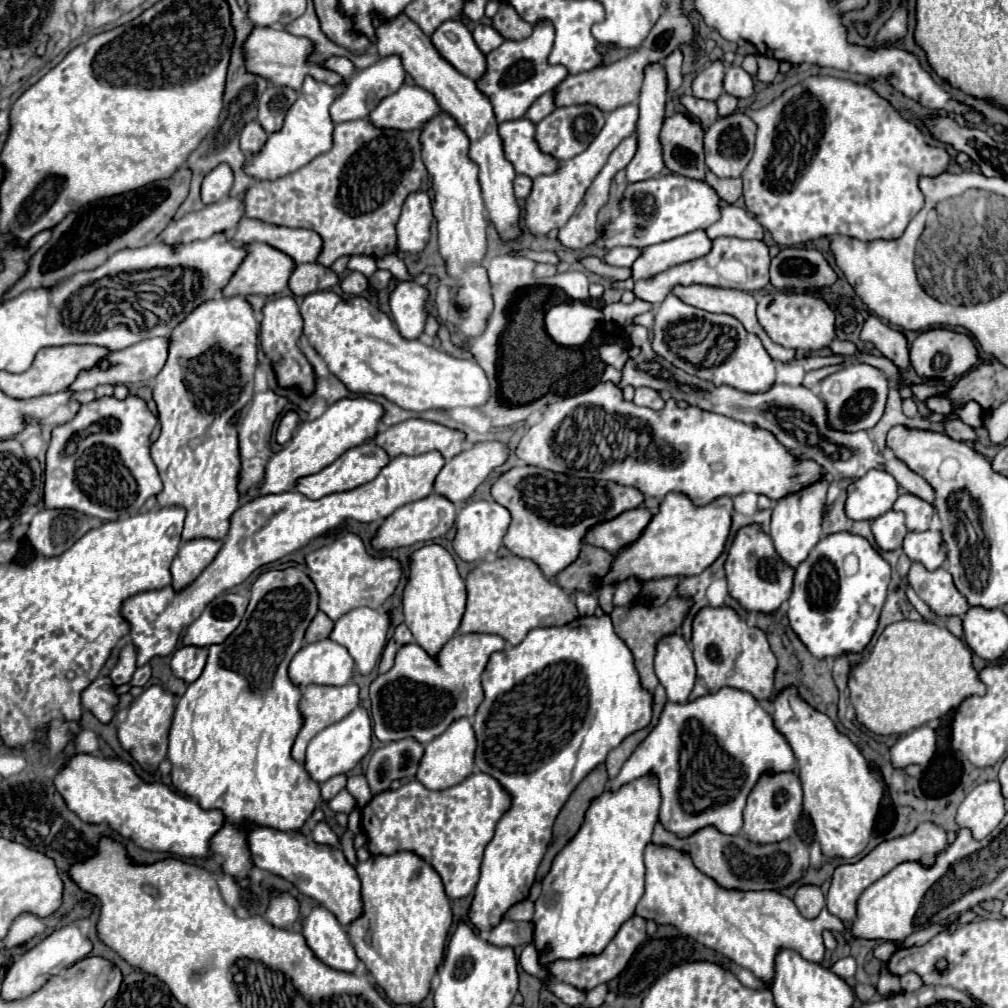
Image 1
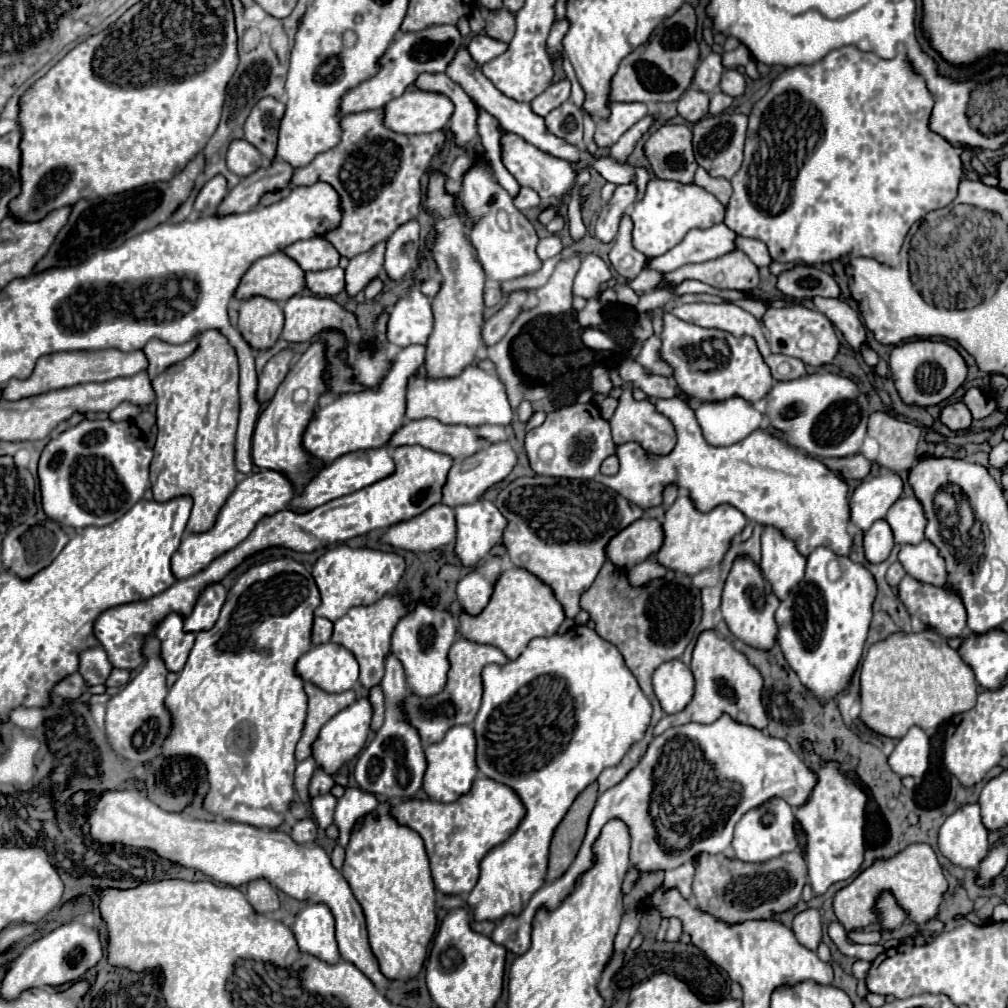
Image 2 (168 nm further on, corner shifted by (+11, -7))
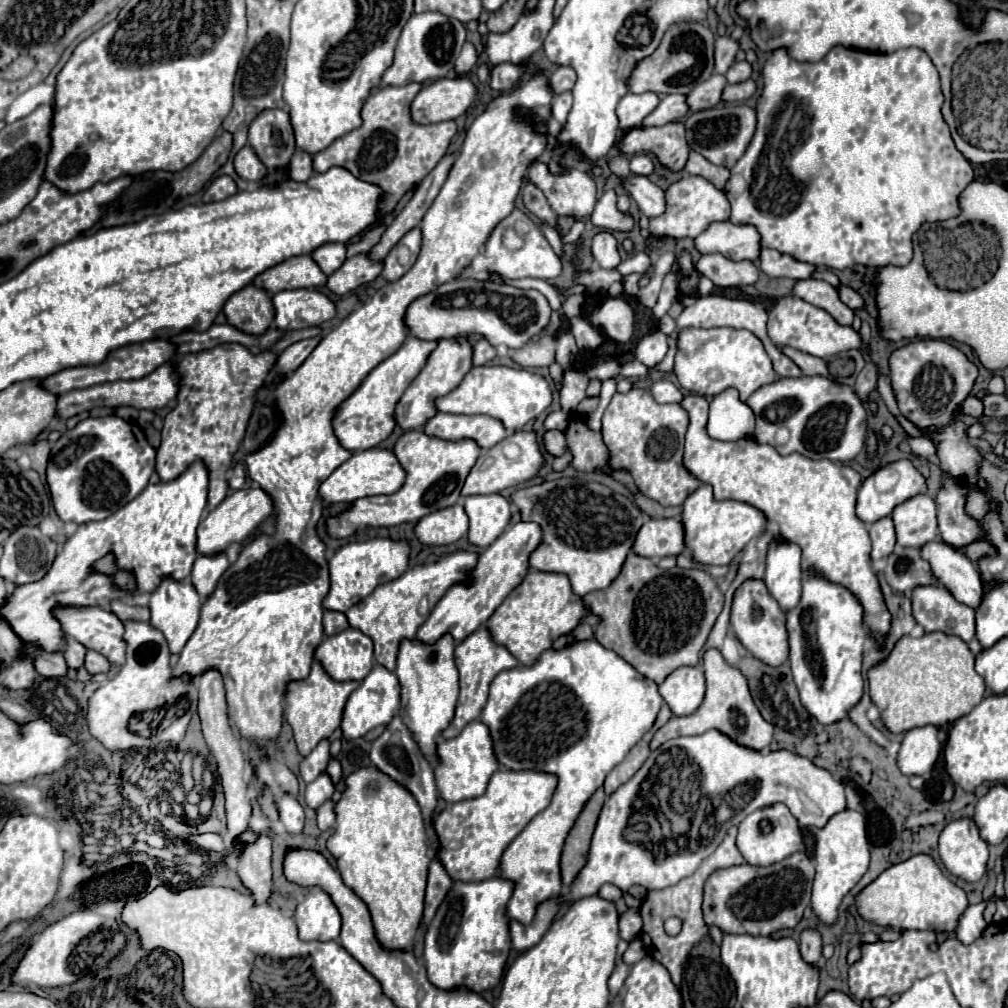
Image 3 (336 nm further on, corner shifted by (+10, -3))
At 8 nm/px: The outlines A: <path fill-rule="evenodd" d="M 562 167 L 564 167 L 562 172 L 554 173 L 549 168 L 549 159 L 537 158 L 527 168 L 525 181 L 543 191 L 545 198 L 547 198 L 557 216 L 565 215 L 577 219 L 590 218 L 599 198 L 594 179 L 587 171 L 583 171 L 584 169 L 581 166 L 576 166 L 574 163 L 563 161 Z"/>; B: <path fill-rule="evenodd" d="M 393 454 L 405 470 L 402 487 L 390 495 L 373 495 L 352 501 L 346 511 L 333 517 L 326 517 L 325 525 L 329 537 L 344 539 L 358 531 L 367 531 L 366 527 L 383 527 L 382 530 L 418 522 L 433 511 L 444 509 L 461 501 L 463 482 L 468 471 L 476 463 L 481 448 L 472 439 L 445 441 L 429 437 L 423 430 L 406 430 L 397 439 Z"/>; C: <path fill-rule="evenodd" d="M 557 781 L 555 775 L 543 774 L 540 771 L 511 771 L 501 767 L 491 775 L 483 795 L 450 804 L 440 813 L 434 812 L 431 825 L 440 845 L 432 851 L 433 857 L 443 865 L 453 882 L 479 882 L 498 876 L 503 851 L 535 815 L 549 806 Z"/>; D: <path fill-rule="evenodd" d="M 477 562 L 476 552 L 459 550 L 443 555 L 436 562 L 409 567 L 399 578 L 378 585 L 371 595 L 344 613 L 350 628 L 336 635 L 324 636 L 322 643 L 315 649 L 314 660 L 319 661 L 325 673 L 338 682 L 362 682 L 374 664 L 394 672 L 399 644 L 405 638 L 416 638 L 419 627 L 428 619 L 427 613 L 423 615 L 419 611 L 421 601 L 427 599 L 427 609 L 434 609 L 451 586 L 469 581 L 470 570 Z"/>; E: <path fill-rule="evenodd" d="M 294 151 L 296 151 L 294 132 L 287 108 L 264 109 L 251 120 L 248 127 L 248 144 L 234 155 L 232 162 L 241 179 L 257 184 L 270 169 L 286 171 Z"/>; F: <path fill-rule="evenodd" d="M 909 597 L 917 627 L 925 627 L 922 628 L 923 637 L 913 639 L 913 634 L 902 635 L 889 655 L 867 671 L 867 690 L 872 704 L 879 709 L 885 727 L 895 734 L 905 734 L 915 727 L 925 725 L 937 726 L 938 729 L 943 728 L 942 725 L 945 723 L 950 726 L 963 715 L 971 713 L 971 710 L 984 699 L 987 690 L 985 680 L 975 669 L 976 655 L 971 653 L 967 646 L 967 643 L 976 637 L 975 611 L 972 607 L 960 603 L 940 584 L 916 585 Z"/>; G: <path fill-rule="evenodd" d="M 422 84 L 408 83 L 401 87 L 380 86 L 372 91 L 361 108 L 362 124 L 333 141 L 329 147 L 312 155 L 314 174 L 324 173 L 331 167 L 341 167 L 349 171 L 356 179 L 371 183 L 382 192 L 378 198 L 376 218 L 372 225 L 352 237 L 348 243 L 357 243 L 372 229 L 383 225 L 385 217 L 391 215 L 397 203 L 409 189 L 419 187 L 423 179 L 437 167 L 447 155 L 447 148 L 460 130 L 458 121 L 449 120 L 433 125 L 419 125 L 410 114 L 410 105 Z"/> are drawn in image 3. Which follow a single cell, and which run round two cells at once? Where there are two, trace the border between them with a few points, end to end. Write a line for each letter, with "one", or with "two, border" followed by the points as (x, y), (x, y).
A: one
B: one
C: one
D: two, border (350, 628), (360, 630), (370, 639), (374, 663)
E: two, border (247, 144), (253, 149), (267, 170)
F: two, border (923, 632), (939, 630), (947, 635), (958, 636), (966, 643)
G: one

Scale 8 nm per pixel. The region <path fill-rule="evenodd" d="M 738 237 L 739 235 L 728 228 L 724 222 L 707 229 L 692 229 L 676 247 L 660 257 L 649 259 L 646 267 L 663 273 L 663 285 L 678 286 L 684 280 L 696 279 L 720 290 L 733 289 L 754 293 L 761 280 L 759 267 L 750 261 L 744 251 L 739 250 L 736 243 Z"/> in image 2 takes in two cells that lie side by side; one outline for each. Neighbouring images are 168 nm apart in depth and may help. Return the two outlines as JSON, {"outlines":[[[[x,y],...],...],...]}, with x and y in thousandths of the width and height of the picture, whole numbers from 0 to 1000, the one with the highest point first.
{"outlines":[[[[718,220],[701,227],[687,227],[671,245],[655,255],[644,257],[641,265],[660,272],[683,262],[711,257],[733,248],[732,235]]],[[[730,248],[711,257],[698,261],[683,262],[671,269],[658,272],[658,283],[673,284],[679,278],[692,278],[696,281],[718,288],[748,291],[755,274],[753,265],[744,259],[738,249]]]]}

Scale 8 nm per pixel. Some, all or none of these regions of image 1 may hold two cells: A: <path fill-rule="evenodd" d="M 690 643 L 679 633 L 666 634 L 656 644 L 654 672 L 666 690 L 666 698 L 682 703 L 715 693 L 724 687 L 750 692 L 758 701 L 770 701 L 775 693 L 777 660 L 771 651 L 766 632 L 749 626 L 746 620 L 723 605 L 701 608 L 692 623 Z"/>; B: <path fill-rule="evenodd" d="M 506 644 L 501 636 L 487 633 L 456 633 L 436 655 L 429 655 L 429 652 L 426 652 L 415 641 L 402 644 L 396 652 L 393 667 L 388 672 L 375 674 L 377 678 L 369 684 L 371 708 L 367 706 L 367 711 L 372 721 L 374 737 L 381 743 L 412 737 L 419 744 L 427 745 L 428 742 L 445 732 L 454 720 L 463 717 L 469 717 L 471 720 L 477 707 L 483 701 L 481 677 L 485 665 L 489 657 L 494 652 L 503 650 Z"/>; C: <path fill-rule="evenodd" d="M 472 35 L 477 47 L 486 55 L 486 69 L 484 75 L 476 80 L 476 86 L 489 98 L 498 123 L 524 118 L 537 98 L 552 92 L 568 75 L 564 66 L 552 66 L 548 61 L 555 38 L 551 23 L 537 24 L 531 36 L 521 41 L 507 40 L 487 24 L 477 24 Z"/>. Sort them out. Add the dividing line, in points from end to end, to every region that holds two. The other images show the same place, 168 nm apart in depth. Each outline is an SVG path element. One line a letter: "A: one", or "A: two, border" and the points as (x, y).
A: two, border (690, 643), (695, 664), (695, 679), (689, 694), (690, 698)
B: one
C: two, border (506, 39), (496, 47), (486, 55)

